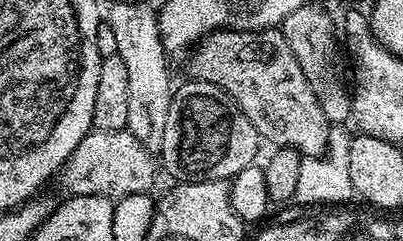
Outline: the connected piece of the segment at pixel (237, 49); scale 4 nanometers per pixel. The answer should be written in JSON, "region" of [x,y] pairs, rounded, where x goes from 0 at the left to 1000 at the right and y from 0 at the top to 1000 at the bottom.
{"region":[[[536,120],[504,149],[471,228],[471,324],[548,365],[618,485],[645,581],[665,577],[685,614],[725,610],[754,651],[814,639],[824,515],[789,432],[700,124]]]}

